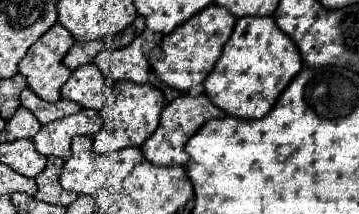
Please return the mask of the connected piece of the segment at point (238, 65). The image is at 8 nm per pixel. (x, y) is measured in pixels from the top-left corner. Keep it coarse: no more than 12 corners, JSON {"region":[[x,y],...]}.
{"region":[[272,16],[236,20],[204,94],[262,118],[300,70]]}

